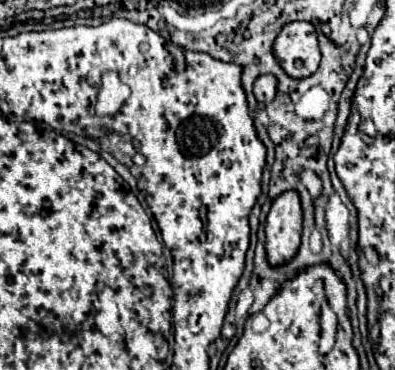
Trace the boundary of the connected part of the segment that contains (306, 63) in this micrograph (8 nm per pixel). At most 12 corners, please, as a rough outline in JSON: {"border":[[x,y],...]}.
{"border":[[284,25],[274,55],[290,77],[312,75],[320,63],[314,25]]}

